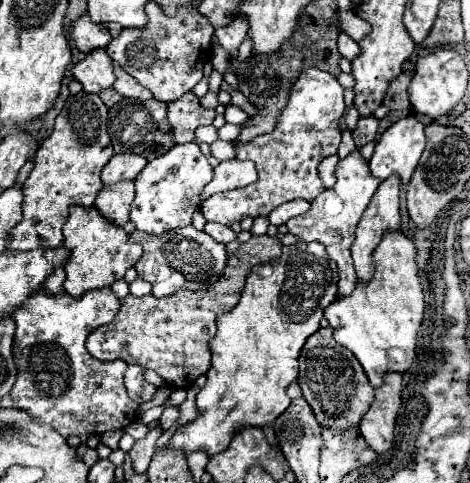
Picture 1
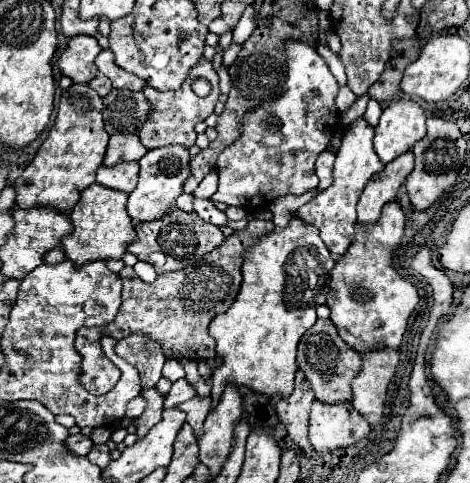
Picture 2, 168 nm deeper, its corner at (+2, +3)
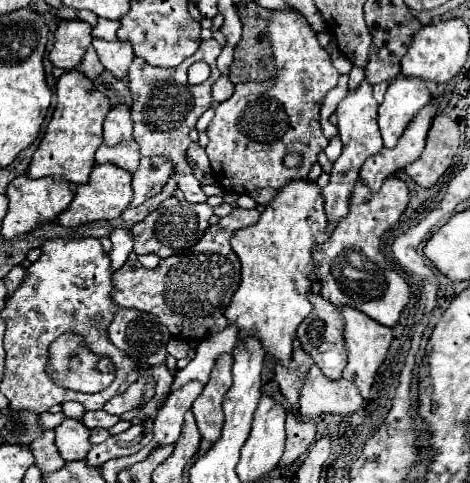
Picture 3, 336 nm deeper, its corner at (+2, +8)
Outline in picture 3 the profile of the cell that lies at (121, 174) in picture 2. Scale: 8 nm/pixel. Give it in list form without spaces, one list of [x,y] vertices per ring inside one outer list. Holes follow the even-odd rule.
[[[134,140],[128,144],[118,144],[116,148],[108,148],[106,144],[102,144],[96,152],[96,164],[114,164],[128,172],[136,172],[138,162],[140,162],[140,148]]]

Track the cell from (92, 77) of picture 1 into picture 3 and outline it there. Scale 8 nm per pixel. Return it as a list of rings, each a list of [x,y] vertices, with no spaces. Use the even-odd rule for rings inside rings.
[[[82,20],[60,22],[56,30],[56,42],[50,50],[50,60],[54,66],[64,70],[74,70],[80,66],[88,46],[92,44],[92,26]]]

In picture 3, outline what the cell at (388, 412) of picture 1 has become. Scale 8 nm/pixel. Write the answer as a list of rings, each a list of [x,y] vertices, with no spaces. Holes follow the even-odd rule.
[[[344,308],[344,310],[340,310],[340,314],[346,320],[346,350],[348,350],[348,366],[344,368],[342,376],[346,380],[352,380],[358,386],[362,398],[368,400],[370,388],[372,388],[374,378],[378,374],[378,368],[384,364],[394,336],[392,336],[390,328],[386,328],[382,324],[376,324],[372,318],[364,316],[362,312],[356,312],[352,308]]]

